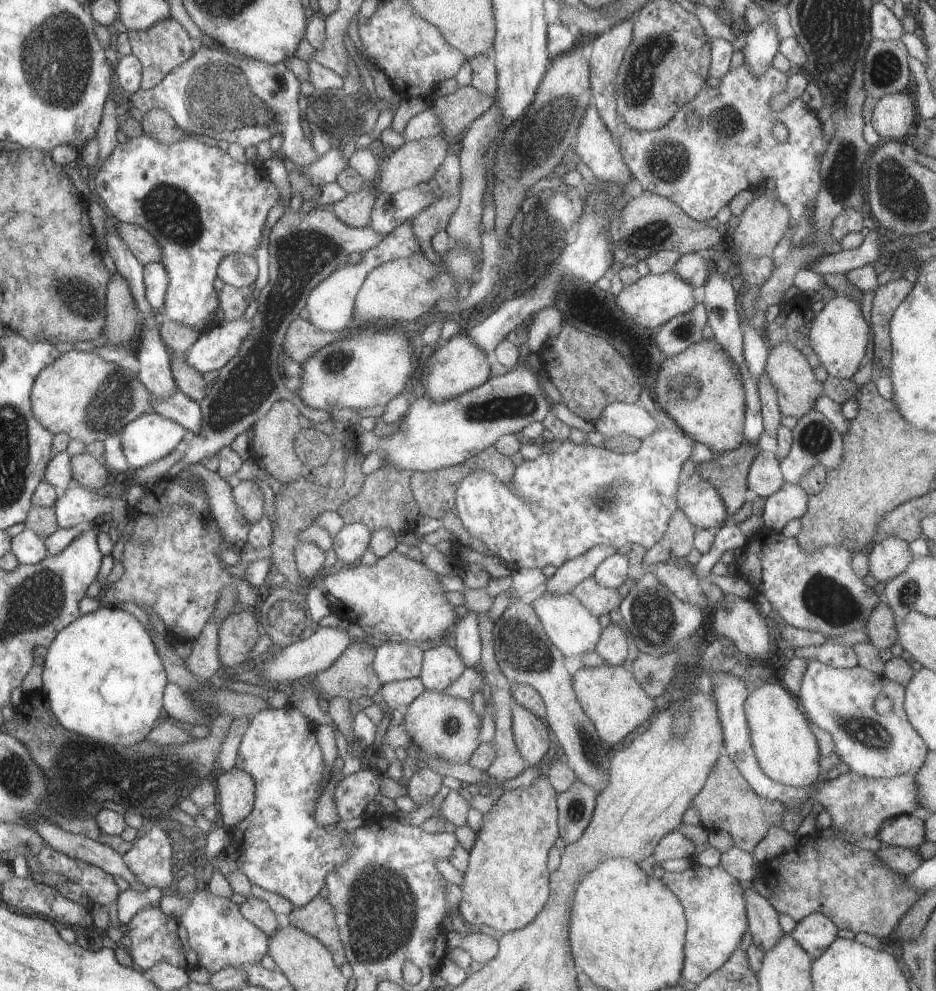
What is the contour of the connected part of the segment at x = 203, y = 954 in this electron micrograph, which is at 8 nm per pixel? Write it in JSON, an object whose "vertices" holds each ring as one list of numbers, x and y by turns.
{"vertices":[[202,884,197,890,194,890,194,893,187,896,187,899,190,901,188,908,186,908,187,912,182,918,177,919,183,921,183,928,188,933,189,941,193,946,192,955,197,957,196,966,204,967,212,975,225,967,238,967,242,964,260,964,262,958,268,954,269,937,254,924,246,920,240,912,239,906,231,902,230,898,214,896]]}

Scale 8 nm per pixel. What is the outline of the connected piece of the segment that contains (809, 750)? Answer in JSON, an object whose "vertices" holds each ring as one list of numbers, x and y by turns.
{"vertices":[[780,680,752,687,745,701,744,712,754,754,773,781,794,788,806,788,818,780,821,754,816,734,812,732,812,725,805,717,800,702]]}

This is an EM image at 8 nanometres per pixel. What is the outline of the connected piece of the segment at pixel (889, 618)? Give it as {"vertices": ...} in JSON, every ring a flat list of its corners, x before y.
{"vertices":[[885,601,878,604,866,622,865,633,868,635,869,643,878,650,892,648,898,640,896,622,892,608]]}

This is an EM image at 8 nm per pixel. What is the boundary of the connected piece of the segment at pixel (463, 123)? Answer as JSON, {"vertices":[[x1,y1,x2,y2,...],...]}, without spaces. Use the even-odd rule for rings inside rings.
{"vertices":[[471,85,459,87,454,94,436,97,431,110,442,122,443,136,452,142,458,141,472,122,477,120,492,104,495,98,482,94]]}

